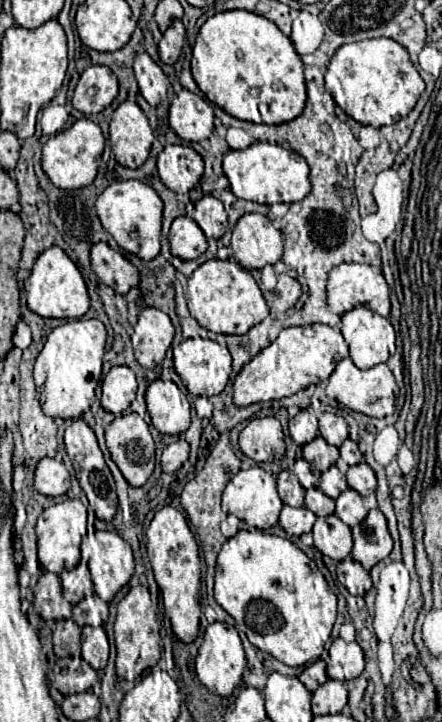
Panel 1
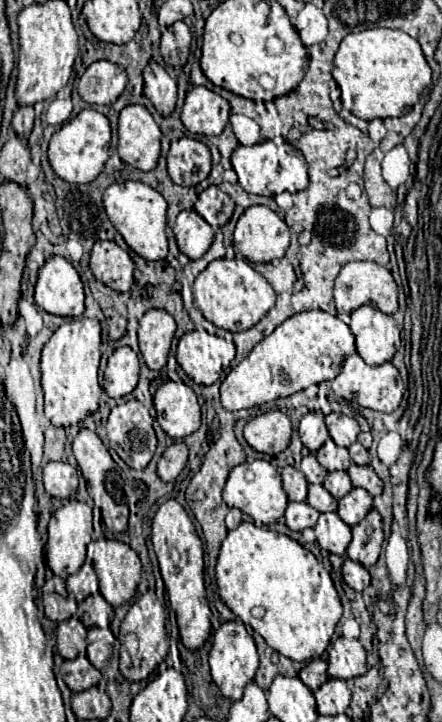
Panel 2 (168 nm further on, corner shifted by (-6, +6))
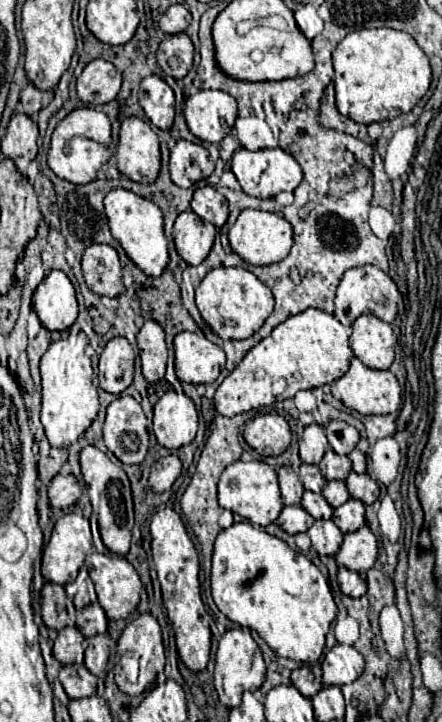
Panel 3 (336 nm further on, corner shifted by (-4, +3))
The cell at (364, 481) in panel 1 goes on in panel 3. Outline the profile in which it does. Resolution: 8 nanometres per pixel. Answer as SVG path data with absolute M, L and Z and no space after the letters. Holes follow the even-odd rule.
M350 472L350 476L346 478L346 486L348 486L350 496L356 498L356 500L362 500L366 506L374 504L378 500L380 488L378 488L378 484L368 474Z

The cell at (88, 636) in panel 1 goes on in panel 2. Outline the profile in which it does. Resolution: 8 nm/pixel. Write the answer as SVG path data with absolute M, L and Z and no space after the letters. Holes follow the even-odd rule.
M100 627L88 629L87 657L96 669L104 669L106 663L110 661L115 640L116 637L112 635L110 629L100 629Z

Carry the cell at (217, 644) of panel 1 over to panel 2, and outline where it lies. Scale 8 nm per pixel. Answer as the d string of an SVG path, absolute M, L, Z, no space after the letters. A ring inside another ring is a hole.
M228 621L222 623L220 629L212 637L212 649L210 649L210 673L222 695L226 695L232 701L238 701L244 693L244 687L248 681L254 679L258 669L258 653L252 635L246 631L242 621Z

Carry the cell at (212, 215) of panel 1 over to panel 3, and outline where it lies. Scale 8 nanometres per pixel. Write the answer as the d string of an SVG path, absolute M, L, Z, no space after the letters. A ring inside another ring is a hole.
M212 186L196 188L190 206L202 220L208 220L218 228L228 220L226 198L222 194L218 194Z

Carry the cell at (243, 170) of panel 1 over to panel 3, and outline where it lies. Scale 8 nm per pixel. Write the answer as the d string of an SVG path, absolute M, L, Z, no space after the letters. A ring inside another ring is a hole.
M238 148L232 160L232 172L236 174L242 190L256 198L274 198L280 192L292 192L302 180L300 164L282 148L266 148L266 150L246 150Z

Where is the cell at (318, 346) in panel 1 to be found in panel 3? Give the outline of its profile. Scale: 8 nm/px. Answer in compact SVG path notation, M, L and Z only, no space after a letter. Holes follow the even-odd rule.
M308 308L300 314L290 316L282 324L278 324L270 336L266 336L262 342L258 342L244 360L224 378L224 382L218 386L214 394L214 406L222 416L236 416L242 412L256 410L260 406L268 406L286 398L294 398L300 390L318 388L324 384L334 382L336 378L344 376L348 372L348 364L352 360L352 350L348 344L348 338L352 334L350 326L342 326L332 314L326 314L316 308Z

